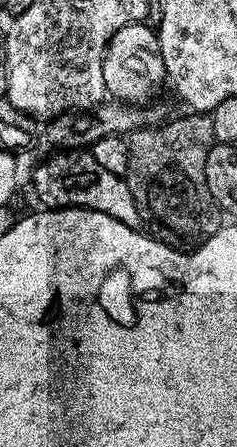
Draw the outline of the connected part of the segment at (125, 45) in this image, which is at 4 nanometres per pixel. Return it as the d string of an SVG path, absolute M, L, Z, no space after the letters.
M142 21L126 24L126 28L118 28L106 48L102 60L102 80L106 80L108 94L117 102L148 104L157 97L155 94L166 86L168 73L162 60L160 35L148 25L147 21Z

